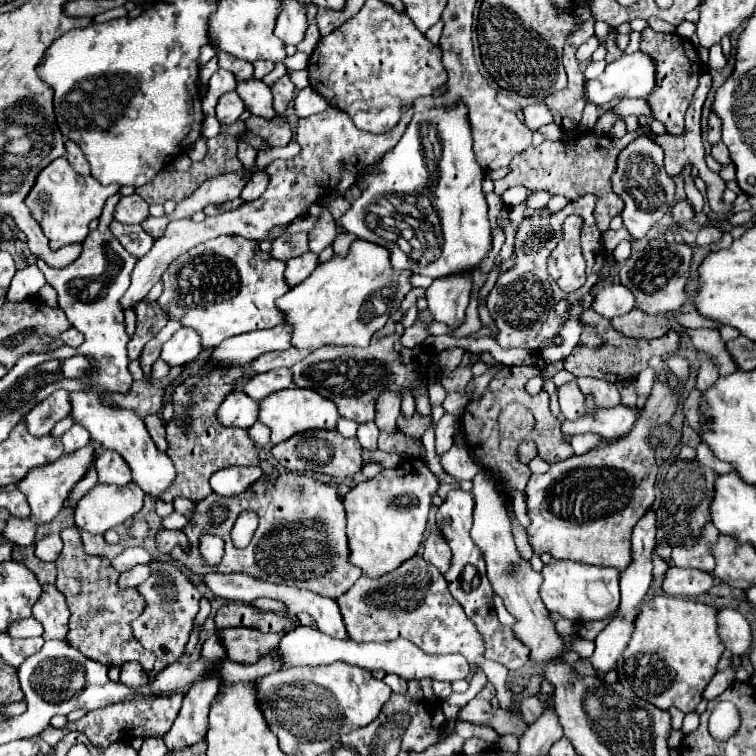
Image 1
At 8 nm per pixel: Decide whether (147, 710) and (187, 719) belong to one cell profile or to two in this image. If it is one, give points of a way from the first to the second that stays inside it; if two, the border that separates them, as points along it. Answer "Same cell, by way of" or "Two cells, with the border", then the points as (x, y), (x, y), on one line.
Two cells, with the border (163, 738), (163, 735), (173, 726), (181, 710), (185, 693)

